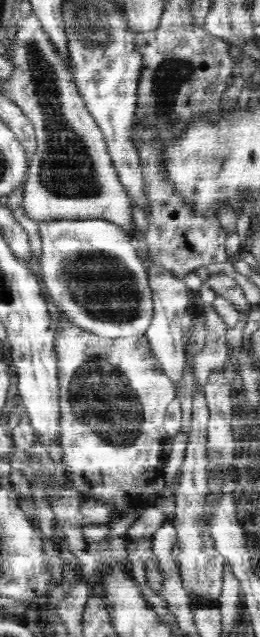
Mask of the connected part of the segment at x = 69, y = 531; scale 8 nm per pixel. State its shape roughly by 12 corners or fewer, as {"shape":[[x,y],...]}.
{"shape":[[74,489],[48,493],[70,553],[87,553],[86,525],[106,525],[112,511]]}

